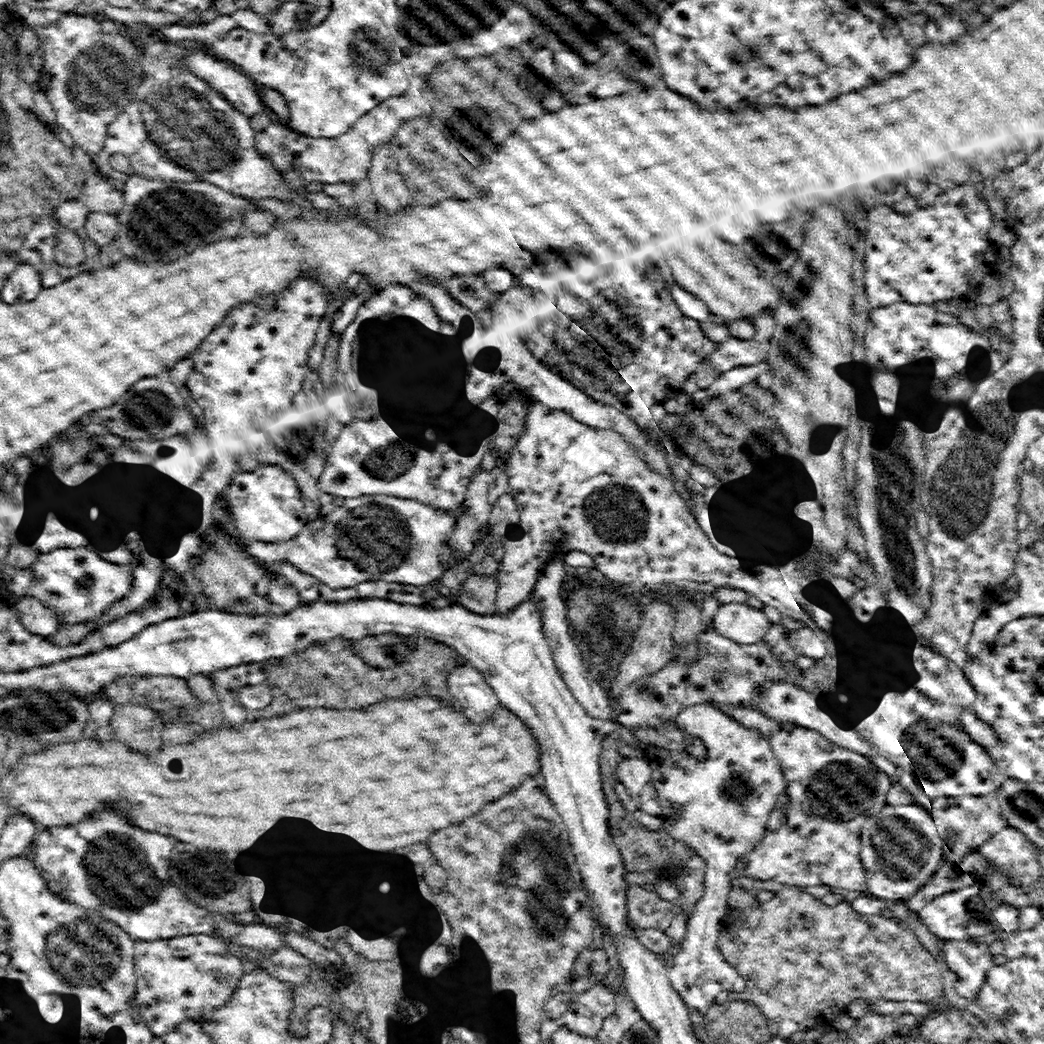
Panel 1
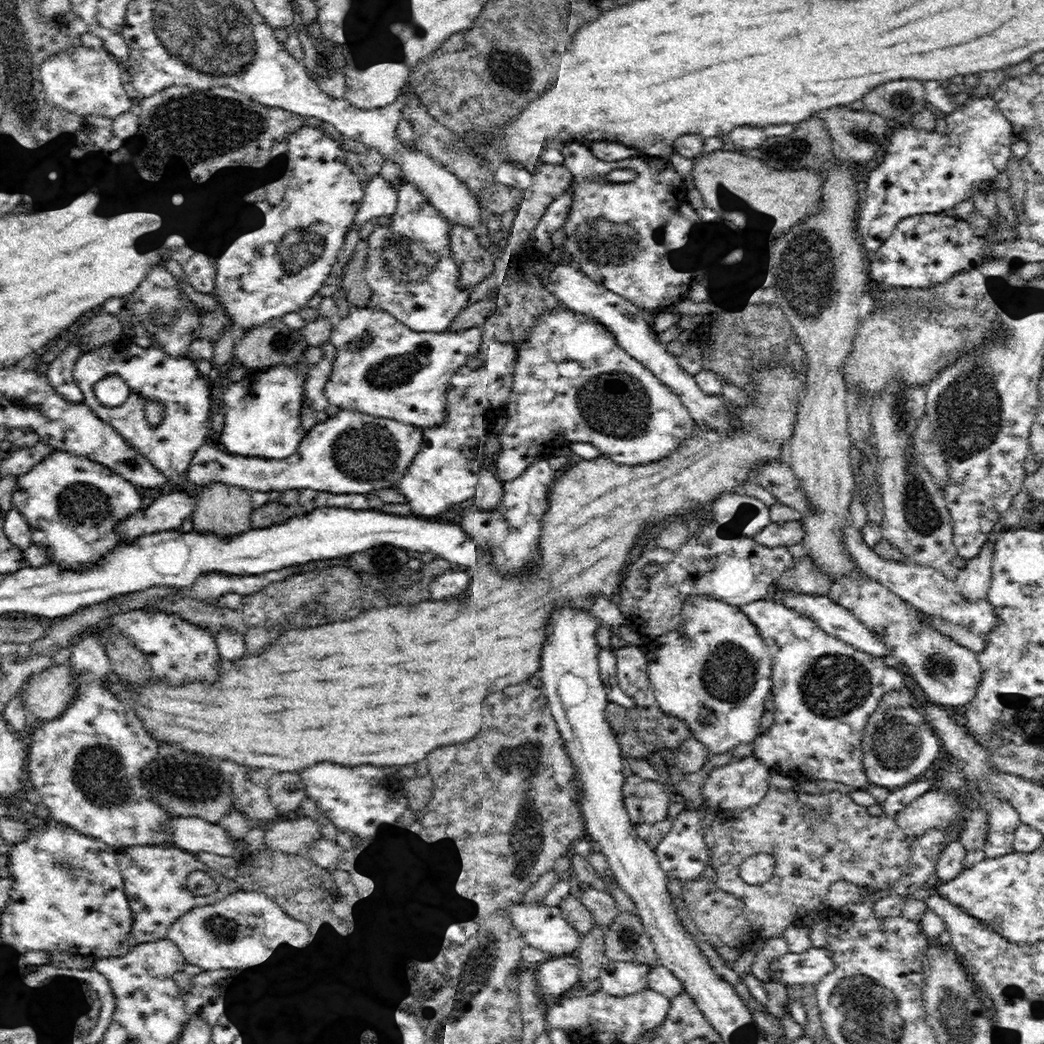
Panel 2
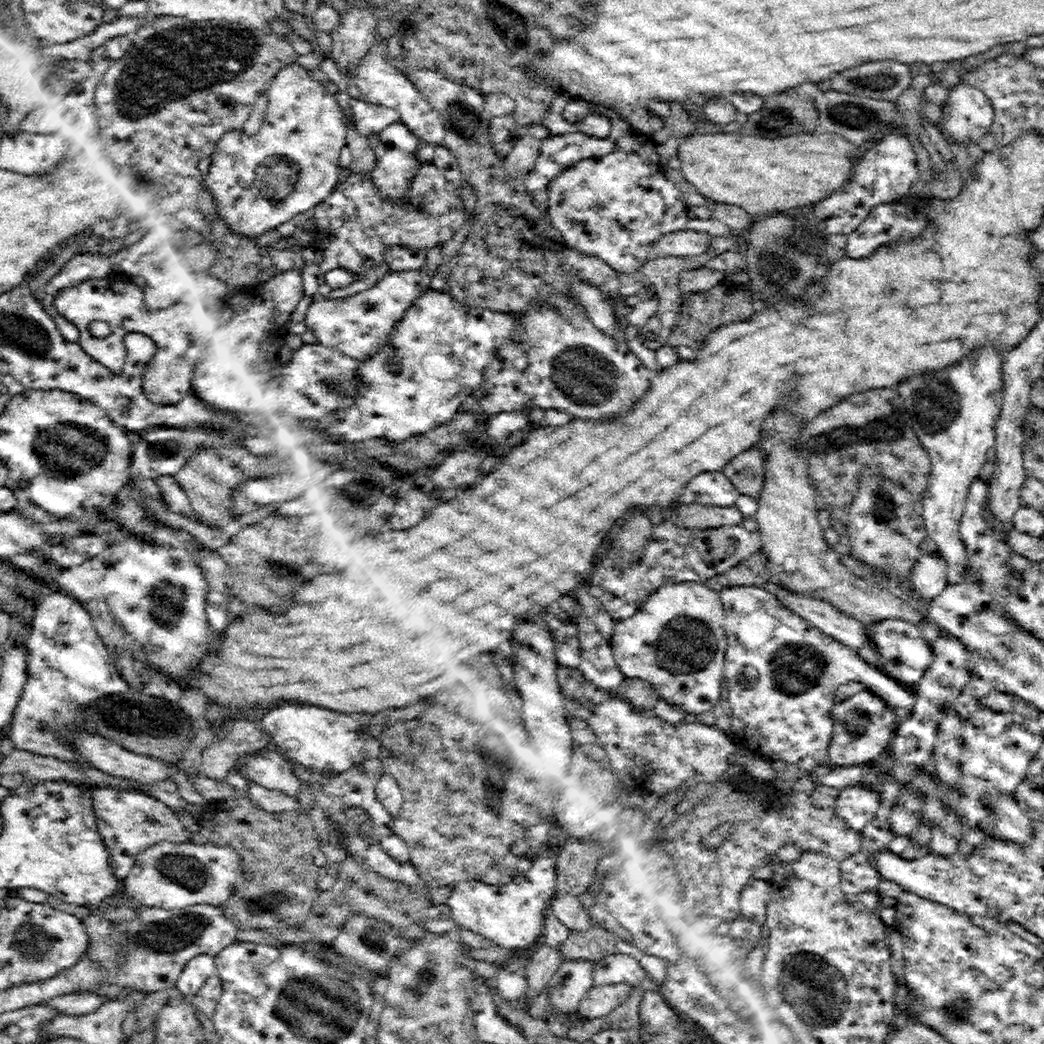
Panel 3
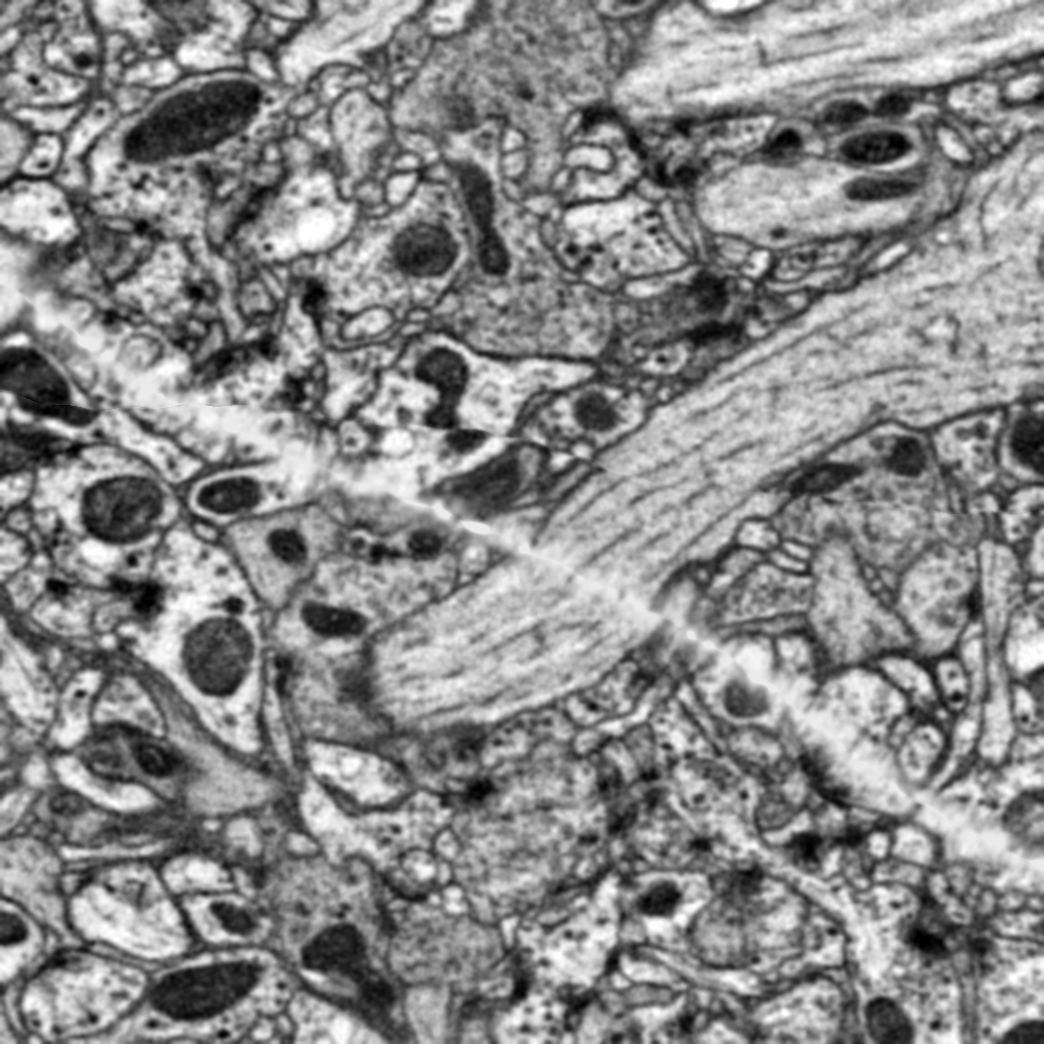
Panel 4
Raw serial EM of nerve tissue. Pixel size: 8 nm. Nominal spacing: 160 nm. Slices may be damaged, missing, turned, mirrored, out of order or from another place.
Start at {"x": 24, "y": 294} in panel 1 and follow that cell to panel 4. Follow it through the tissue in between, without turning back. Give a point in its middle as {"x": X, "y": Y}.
{"x": 39, "y": 164}

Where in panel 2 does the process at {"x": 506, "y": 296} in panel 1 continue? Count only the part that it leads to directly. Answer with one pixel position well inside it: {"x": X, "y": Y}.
{"x": 538, "y": 191}

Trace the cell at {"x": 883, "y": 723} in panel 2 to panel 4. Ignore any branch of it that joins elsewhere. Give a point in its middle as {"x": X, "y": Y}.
{"x": 922, "y": 748}

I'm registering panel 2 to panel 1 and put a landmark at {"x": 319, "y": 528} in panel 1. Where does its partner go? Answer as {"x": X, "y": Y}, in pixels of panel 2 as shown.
{"x": 309, "y": 440}

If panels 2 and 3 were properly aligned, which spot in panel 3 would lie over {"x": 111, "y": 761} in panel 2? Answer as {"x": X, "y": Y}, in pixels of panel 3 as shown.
{"x": 83, "y": 700}

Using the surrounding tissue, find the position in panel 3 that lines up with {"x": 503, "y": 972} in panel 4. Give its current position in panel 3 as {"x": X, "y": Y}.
{"x": 443, "y": 932}

